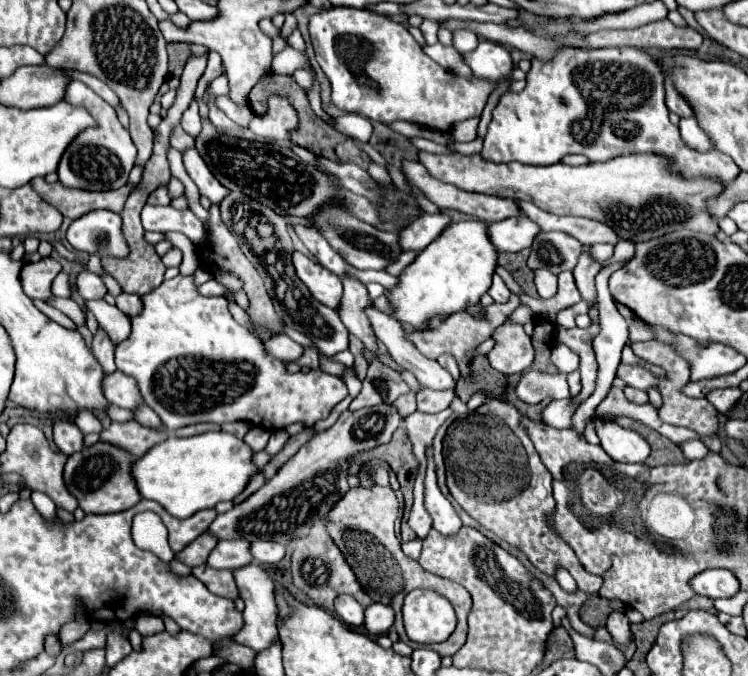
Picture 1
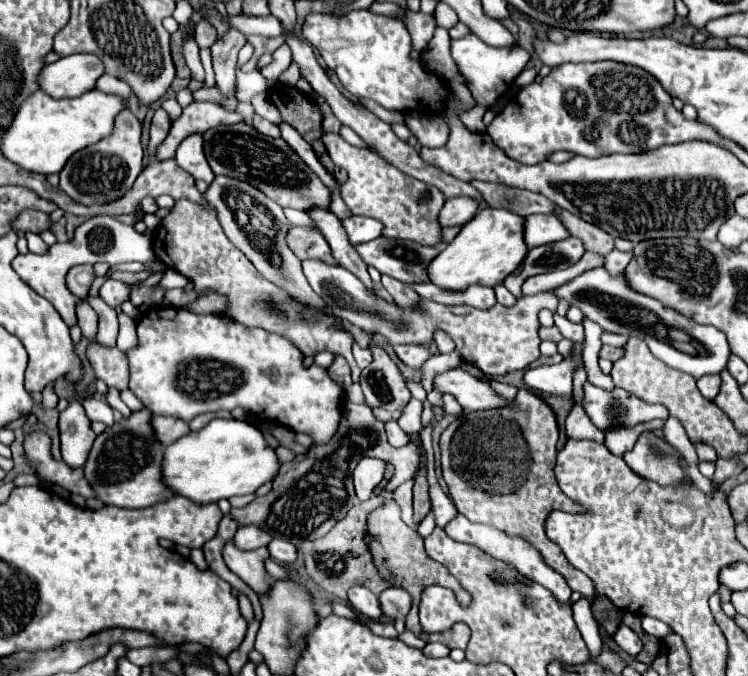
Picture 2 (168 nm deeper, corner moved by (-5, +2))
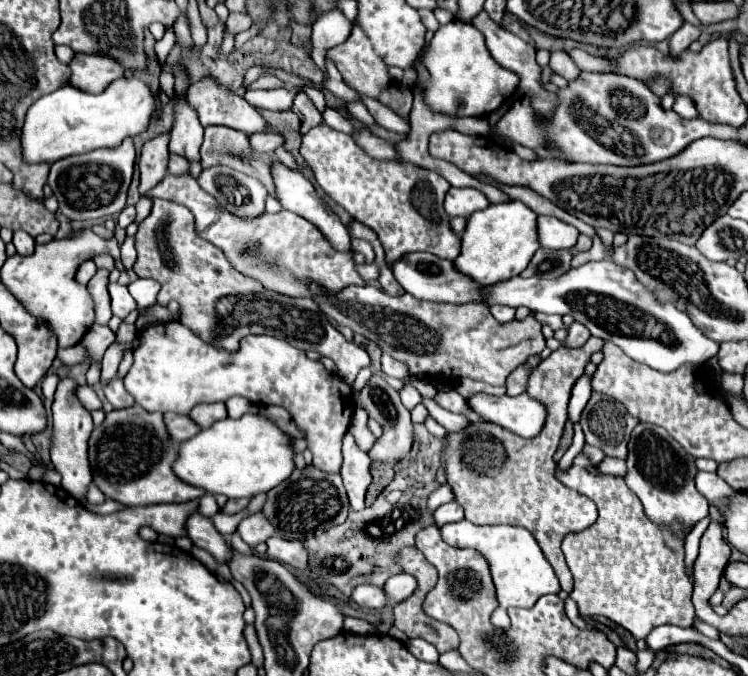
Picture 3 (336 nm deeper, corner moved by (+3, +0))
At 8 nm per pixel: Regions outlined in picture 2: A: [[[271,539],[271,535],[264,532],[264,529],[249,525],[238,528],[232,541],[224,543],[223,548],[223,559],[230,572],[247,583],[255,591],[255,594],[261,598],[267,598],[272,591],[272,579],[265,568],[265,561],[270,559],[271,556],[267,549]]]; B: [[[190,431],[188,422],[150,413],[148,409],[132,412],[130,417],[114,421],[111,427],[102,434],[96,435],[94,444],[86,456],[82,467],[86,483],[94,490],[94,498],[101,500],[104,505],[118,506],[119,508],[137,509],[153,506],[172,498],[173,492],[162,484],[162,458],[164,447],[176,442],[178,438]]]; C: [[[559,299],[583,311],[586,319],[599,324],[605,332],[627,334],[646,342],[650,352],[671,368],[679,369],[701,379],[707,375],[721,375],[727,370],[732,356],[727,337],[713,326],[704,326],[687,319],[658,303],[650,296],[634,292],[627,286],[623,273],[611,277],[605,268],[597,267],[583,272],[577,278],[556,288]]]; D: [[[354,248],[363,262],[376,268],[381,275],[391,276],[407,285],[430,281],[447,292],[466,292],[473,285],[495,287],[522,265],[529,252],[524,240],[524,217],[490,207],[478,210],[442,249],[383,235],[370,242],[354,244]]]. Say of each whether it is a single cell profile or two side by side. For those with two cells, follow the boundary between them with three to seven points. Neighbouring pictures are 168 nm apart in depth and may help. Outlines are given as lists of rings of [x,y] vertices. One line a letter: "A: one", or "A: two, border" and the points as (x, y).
A: two, border (232, 541), (238, 549), (242, 550), (252, 550), (261, 546), (266, 547)
B: two, border (150, 413), (150, 427), (154, 437), (163, 447)
C: one
D: two, border (440, 249), (425, 267), (425, 276), (428, 280)

